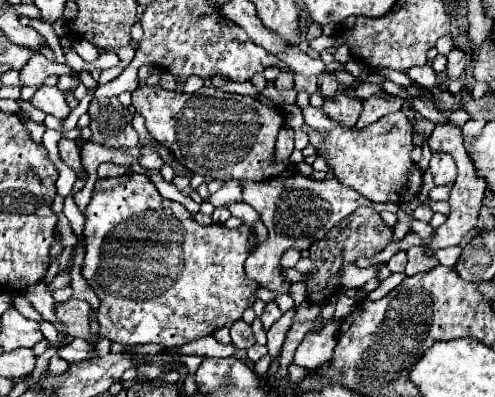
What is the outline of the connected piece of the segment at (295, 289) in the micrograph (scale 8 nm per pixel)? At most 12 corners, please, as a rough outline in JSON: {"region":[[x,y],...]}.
{"region":[[305,283],[291,284],[291,294],[295,307],[307,299]]}

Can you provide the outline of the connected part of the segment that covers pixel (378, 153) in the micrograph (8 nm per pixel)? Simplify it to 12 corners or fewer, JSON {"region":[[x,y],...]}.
{"region":[[305,107],[337,181],[375,203],[413,201],[403,111],[357,129]]}

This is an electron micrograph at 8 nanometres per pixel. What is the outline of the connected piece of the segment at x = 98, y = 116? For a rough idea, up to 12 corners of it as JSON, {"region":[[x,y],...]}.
{"region":[[93,99],[93,143],[139,145],[131,115],[117,99]]}

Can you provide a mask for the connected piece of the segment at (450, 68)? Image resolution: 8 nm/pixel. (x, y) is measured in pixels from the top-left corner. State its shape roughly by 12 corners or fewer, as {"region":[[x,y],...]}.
{"region":[[465,52],[447,56],[447,79],[459,79],[466,68]]}

